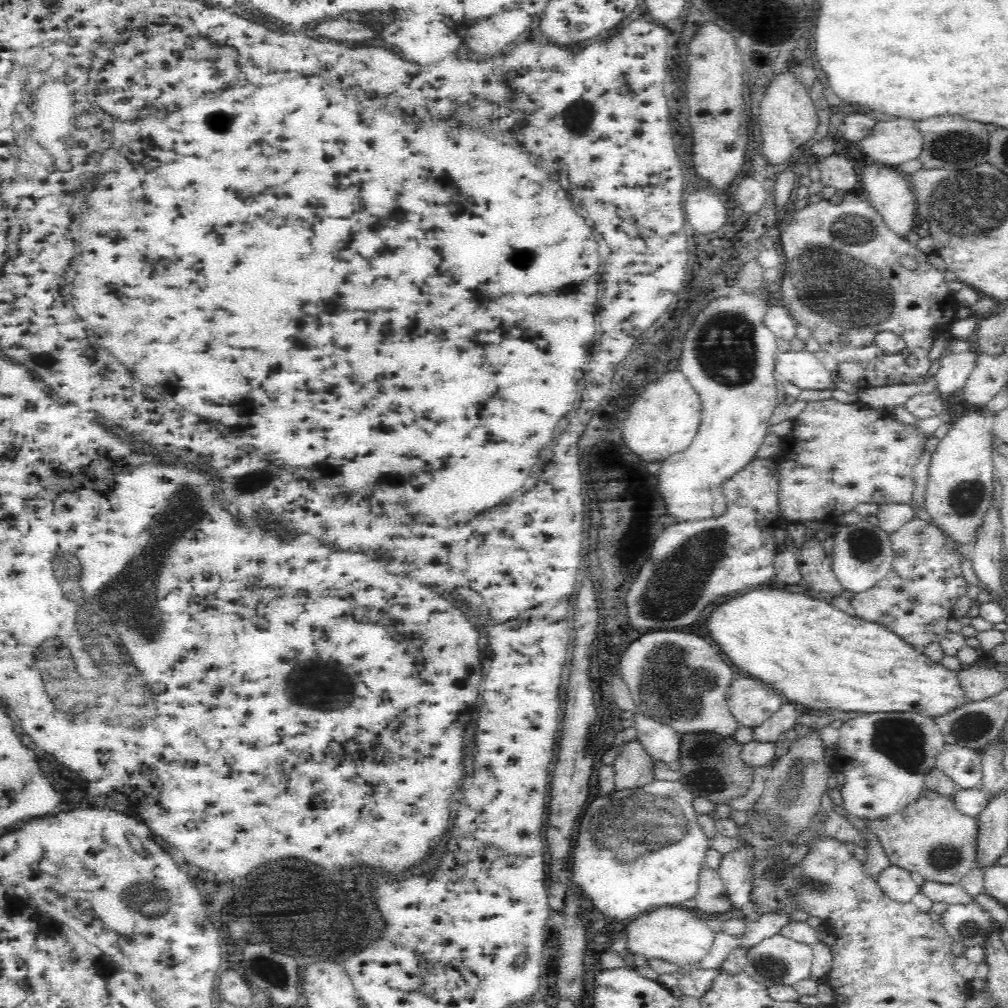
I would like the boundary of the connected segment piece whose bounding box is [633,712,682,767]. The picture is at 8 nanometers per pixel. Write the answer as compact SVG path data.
M636 712L633 717L633 728L637 732L637 740L652 760L660 760L668 766L678 767L680 758L680 738L670 726L662 726L655 720Z

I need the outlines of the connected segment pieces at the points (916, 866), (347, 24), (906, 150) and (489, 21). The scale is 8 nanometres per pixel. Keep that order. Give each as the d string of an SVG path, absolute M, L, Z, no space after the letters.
M927 786L922 787L918 798L910 804L865 819L892 865L920 873L926 882L948 885L959 883L975 868L979 821L978 817L962 812L951 794Z
M332 18L332 20L322 20L318 24L318 34L334 40L344 40L344 42L362 42L366 38L372 38L374 30L364 22Z
M896 118L878 121L870 134L862 136L857 144L876 164L896 166L914 158L918 159L923 140L910 119Z
M500 10L492 18L482 18L474 26L466 28L464 42L480 52L494 54L506 48L506 44L514 42L526 28L530 26L530 16L522 10Z

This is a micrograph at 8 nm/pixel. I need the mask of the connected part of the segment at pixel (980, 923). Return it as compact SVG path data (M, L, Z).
M947 904L940 914L942 925L948 934L964 946L982 945L988 934L989 914L981 906L972 904Z

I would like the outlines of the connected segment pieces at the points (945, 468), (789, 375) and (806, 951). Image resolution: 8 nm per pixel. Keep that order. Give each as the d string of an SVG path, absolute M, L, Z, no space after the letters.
M963 414L955 417L952 424L948 434L931 453L928 480L924 488L924 506L930 520L940 528L945 528L954 540L972 545L976 528L982 522L982 517L991 506L993 498L993 446L989 440L993 418L982 417L980 414Z
M786 351L777 354L776 381L792 382L803 390L833 390L830 370L826 369L816 355L809 351Z
M776 933L763 938L760 942L747 949L745 973L754 981L764 984L767 988L778 986L778 984L794 985L798 981L810 977L812 963L812 944Z

